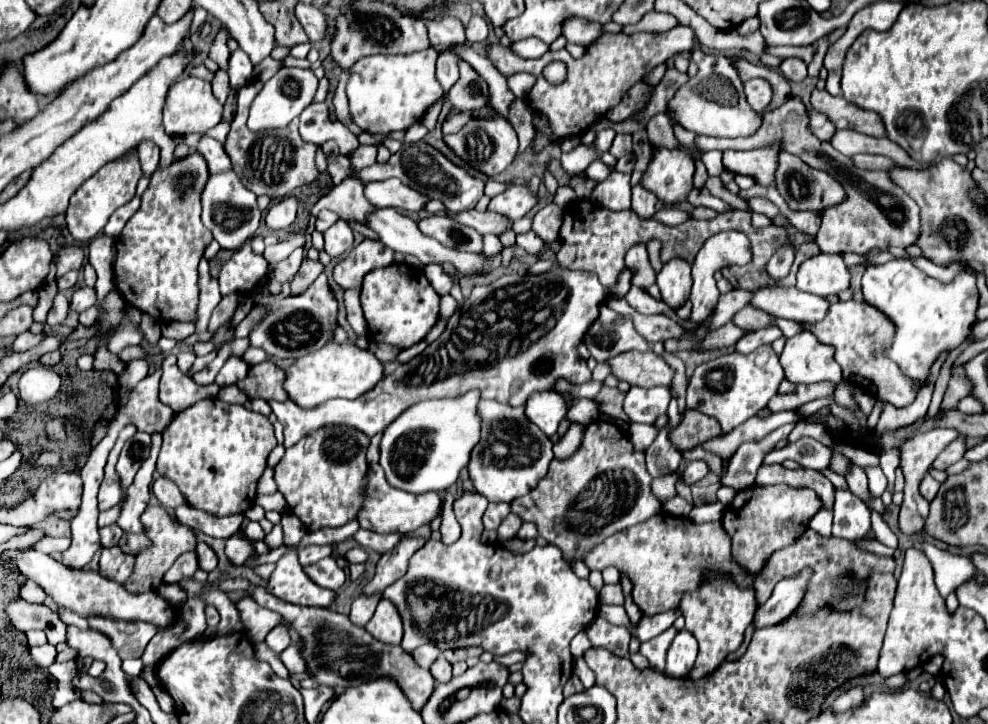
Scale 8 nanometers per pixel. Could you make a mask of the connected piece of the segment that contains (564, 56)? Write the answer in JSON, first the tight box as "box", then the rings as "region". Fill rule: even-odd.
{"box":[486,25,694,135],"region":[[[676,25],[664,33],[604,33],[586,47],[586,53],[580,59],[572,59],[566,49],[560,51],[548,51],[540,59],[522,59],[514,55],[508,47],[500,43],[488,43],[486,45],[486,57],[502,71],[502,75],[514,75],[520,71],[526,71],[536,77],[534,87],[526,95],[528,105],[544,115],[548,119],[548,125],[552,133],[558,135],[582,135],[596,119],[600,119],[608,109],[616,107],[622,97],[636,85],[644,83],[644,77],[656,69],[656,65],[662,65],[668,57],[672,57],[678,49],[692,49],[692,37],[694,31],[686,25]],[[560,59],[568,65],[568,77],[562,85],[552,87],[544,81],[542,69],[548,61]]]}

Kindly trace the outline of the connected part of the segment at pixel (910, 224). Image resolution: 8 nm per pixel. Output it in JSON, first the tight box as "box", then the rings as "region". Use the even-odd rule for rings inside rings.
{"box":[696,95,920,255],"region":[[[792,95],[784,105],[768,111],[764,115],[766,123],[754,133],[752,137],[736,137],[736,139],[720,139],[720,137],[698,137],[696,145],[702,151],[712,149],[760,149],[770,145],[780,145],[784,151],[798,155],[804,163],[816,169],[826,169],[842,187],[846,189],[846,201],[830,205],[822,211],[822,225],[816,235],[816,241],[824,253],[840,253],[840,251],[854,251],[858,255],[864,255],[866,251],[874,247],[906,247],[914,245],[918,231],[920,231],[920,217],[918,217],[918,205],[902,191],[900,185],[896,185],[888,171],[870,171],[856,167],[854,161],[846,155],[840,155],[830,147],[828,141],[820,141],[810,131],[810,117],[806,111],[806,105],[802,97]]]}

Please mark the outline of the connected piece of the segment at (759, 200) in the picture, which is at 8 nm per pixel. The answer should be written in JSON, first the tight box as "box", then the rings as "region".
{"box":[746,197,778,217],"region":[[[750,197],[750,199],[746,199],[746,203],[748,203],[750,211],[754,211],[754,213],[764,213],[768,217],[774,217],[778,213],[778,207],[764,197]]]}

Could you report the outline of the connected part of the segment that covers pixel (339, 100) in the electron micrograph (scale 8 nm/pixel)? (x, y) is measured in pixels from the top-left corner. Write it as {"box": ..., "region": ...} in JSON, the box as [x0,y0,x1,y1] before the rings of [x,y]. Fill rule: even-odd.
{"box":[333,69,350,120],"region":[[[350,69],[342,71],[339,77],[339,83],[333,97],[333,105],[335,107],[335,115],[338,120],[350,119],[349,104],[346,96],[346,85],[350,79]]]}

